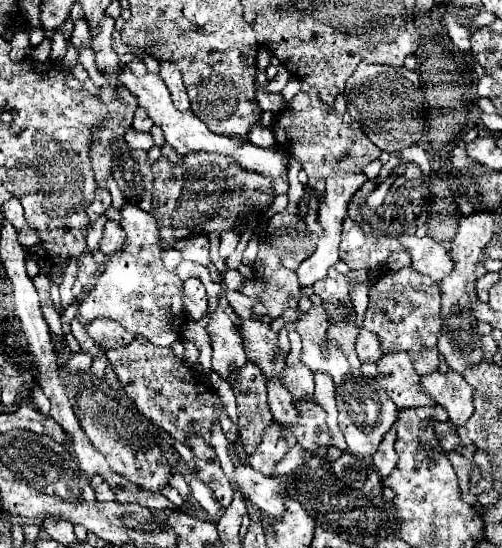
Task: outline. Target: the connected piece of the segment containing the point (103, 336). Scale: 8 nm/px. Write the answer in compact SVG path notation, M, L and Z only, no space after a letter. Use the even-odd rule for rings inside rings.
M96 318L86 326L90 338L102 348L118 348L134 340L134 332L128 332L112 318Z

